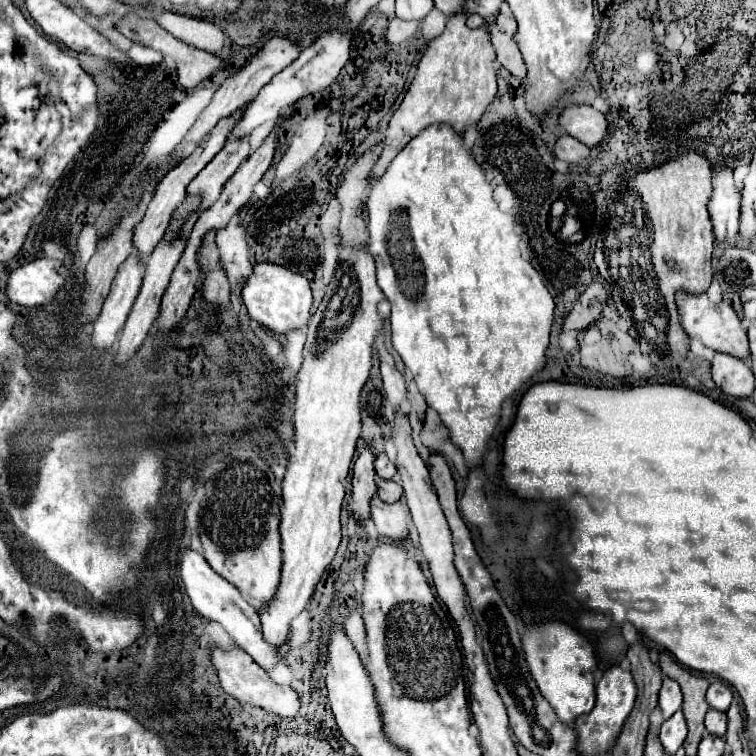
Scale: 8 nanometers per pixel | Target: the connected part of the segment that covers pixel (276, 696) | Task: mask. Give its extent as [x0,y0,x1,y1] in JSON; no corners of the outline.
[211,647,299,719]

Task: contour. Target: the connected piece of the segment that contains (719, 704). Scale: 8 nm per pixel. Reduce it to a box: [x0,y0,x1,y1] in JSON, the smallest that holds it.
[707,681,733,711]

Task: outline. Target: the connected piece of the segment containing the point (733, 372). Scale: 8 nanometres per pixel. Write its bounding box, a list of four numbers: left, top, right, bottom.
[711,353,755,397]

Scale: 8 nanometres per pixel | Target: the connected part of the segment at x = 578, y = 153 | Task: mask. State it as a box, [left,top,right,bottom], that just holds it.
[553,135,591,163]

